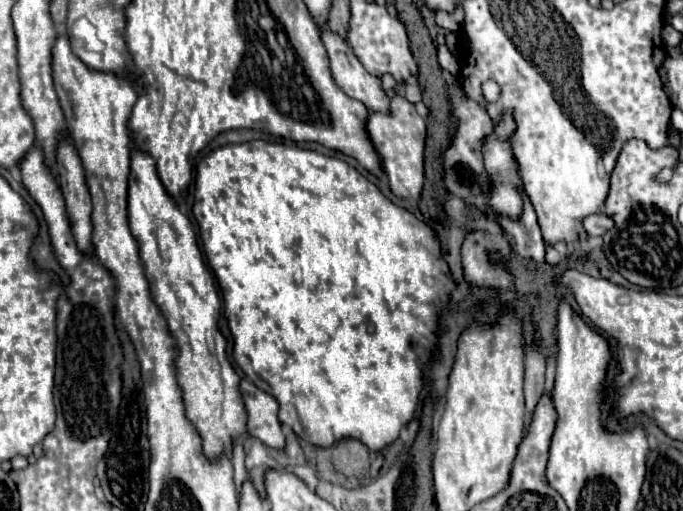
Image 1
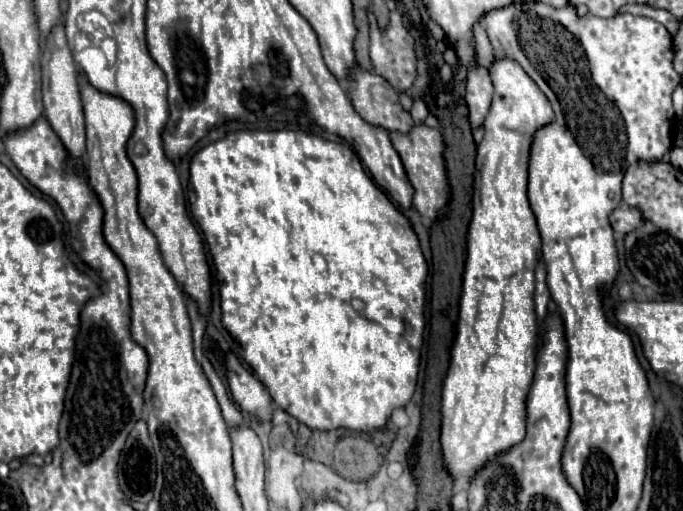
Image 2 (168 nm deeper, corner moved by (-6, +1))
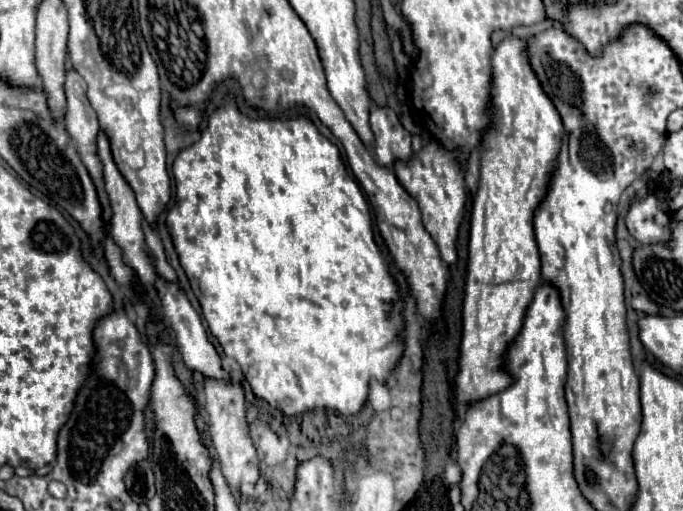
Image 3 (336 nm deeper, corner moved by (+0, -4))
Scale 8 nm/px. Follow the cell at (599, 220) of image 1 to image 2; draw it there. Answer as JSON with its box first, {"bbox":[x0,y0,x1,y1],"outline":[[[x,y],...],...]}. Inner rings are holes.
{"bbox":[609,206,643,234],"outline":[[[625,206],[615,208],[611,212],[609,220],[611,220],[613,230],[619,234],[629,234],[629,232],[643,226],[643,214],[639,208],[625,208]]]}

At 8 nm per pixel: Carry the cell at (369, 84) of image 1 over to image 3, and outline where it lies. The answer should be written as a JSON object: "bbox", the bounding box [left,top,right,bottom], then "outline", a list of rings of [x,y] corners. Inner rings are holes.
{"bbox":[371,105,411,167],"outline":[[[371,105],[371,131],[375,135],[373,155],[379,165],[391,167],[397,159],[407,161],[411,157],[411,133],[401,127],[395,111],[391,107]]]}

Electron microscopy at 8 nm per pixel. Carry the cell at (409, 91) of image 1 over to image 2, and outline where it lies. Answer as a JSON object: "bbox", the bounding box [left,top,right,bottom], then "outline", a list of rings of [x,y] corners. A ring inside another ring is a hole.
{"bbox":[411,100,427,126],"outline":[[[417,100],[415,104],[413,104],[413,108],[411,108],[411,116],[413,116],[413,120],[415,120],[415,124],[419,126],[419,124],[423,124],[425,122],[425,118],[427,118],[427,106],[425,106],[425,102],[423,100]]]}

